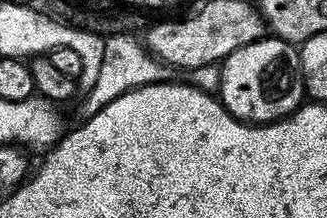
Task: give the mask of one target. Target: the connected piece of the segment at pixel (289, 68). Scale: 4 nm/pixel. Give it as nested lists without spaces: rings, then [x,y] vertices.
[[[263,36],[244,48],[236,48],[220,63],[220,101],[239,122],[261,124],[288,117],[304,102],[300,54],[282,38]]]

